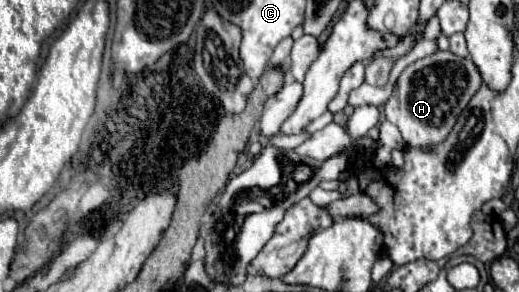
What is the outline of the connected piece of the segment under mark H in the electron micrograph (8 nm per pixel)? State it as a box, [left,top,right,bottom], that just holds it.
[385,51,481,145]

